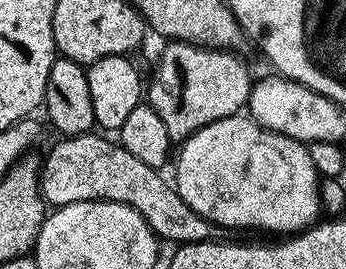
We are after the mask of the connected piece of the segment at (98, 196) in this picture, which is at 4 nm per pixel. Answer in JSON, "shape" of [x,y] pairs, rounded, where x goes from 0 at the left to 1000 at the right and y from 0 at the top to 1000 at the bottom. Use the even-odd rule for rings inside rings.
{"shape":[[[266,487],[162,520],[165,532],[121,587],[116,710],[133,758],[156,773],[188,770],[228,747],[309,743],[315,755],[364,758],[425,822],[462,892],[529,903],[601,900],[642,877],[642,848],[604,829],[523,732],[509,699],[471,665],[457,625],[413,606],[347,528]]]}

